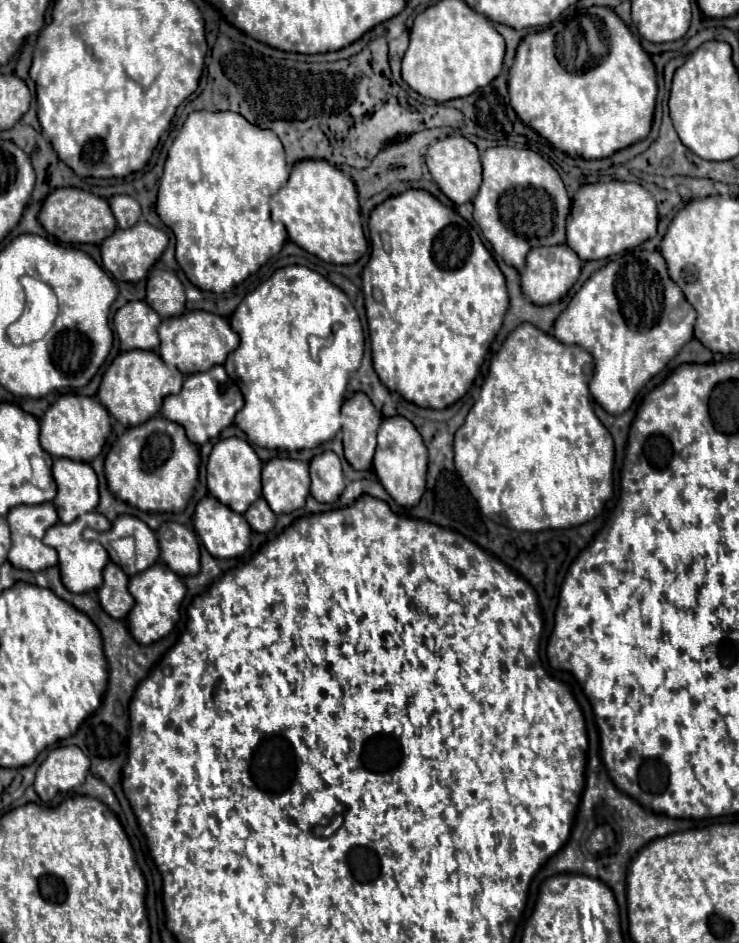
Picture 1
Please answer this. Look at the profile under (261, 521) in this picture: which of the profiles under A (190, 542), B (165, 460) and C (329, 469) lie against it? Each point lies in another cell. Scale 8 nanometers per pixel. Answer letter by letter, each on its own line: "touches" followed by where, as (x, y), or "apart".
A: apart
B: apart
C: apart

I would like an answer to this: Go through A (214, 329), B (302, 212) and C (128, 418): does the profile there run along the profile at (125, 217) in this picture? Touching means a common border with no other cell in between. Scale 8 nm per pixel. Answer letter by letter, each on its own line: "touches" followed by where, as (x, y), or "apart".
A: apart
B: apart
C: apart

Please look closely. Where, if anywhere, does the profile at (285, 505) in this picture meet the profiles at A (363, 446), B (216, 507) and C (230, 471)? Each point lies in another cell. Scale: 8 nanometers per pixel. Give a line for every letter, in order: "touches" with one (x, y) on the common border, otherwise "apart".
A: apart
B: apart
C: touches (260, 480)

